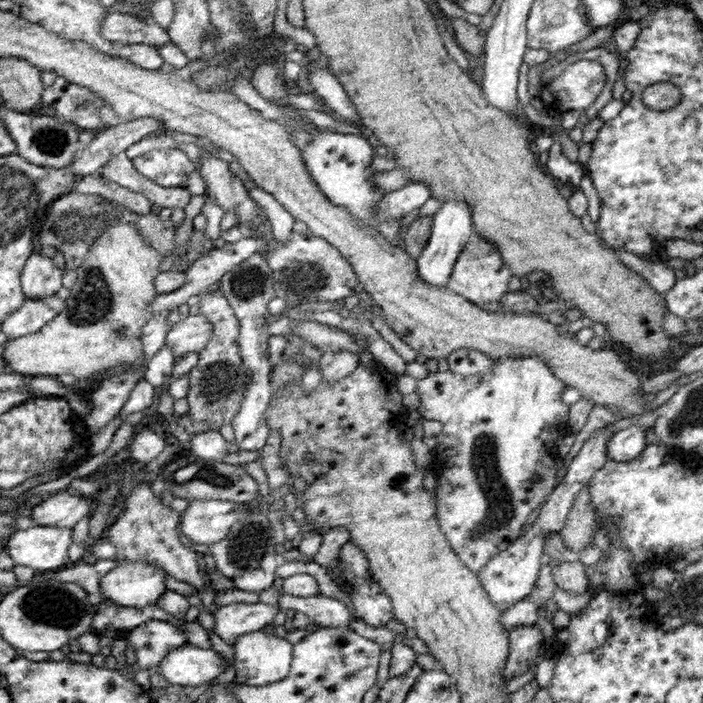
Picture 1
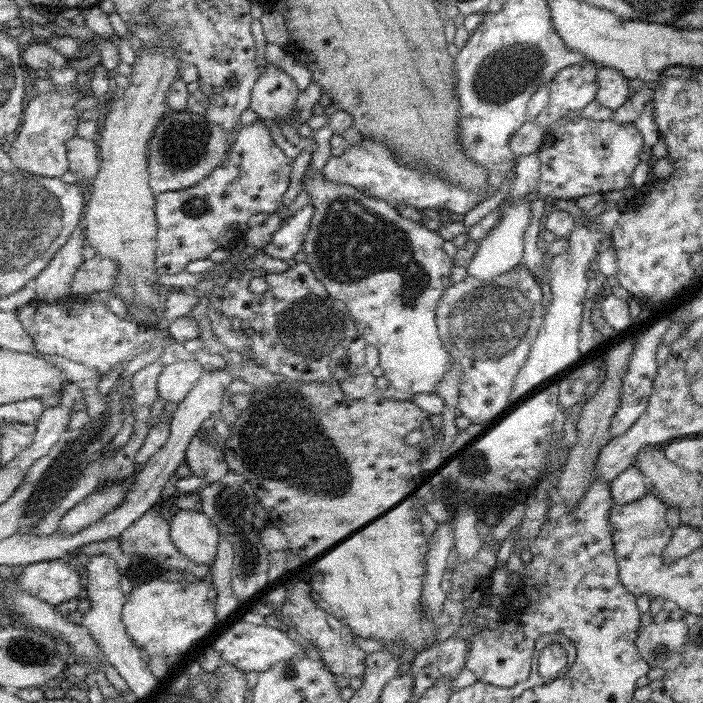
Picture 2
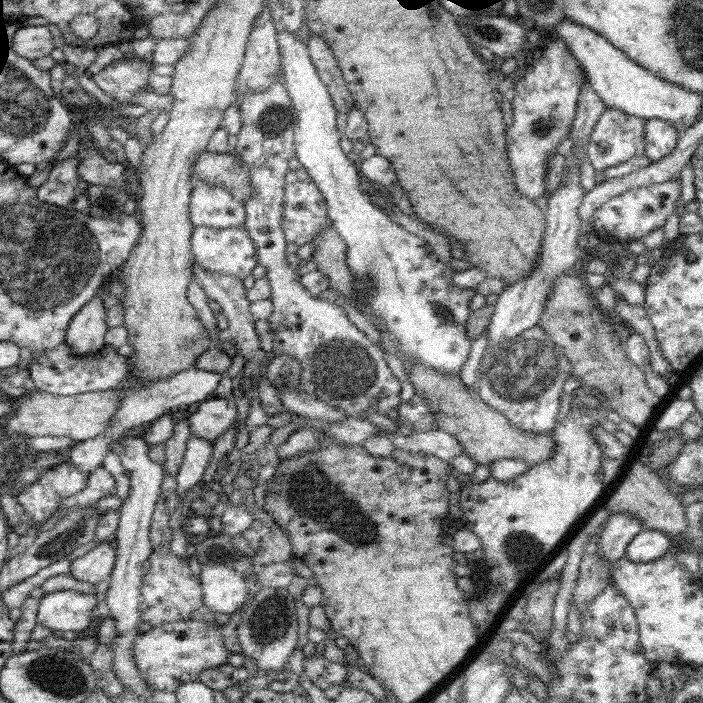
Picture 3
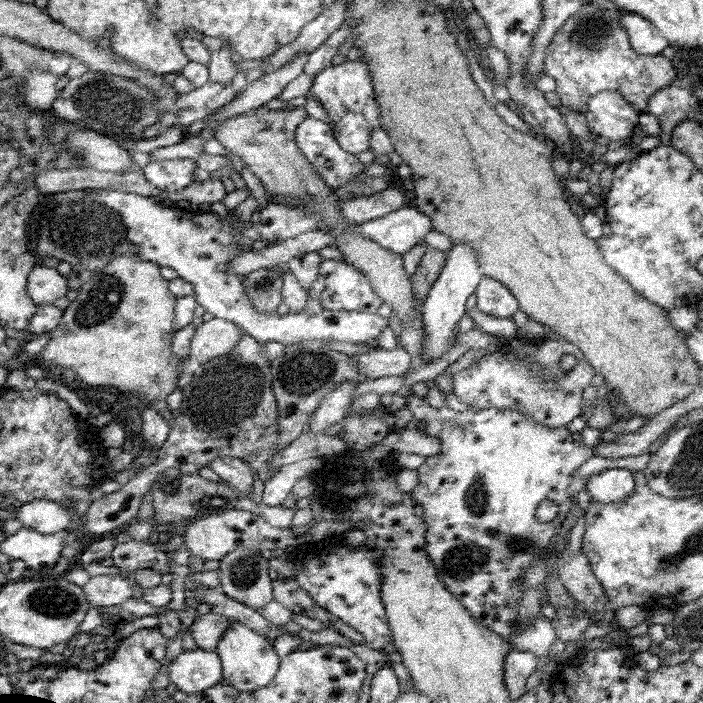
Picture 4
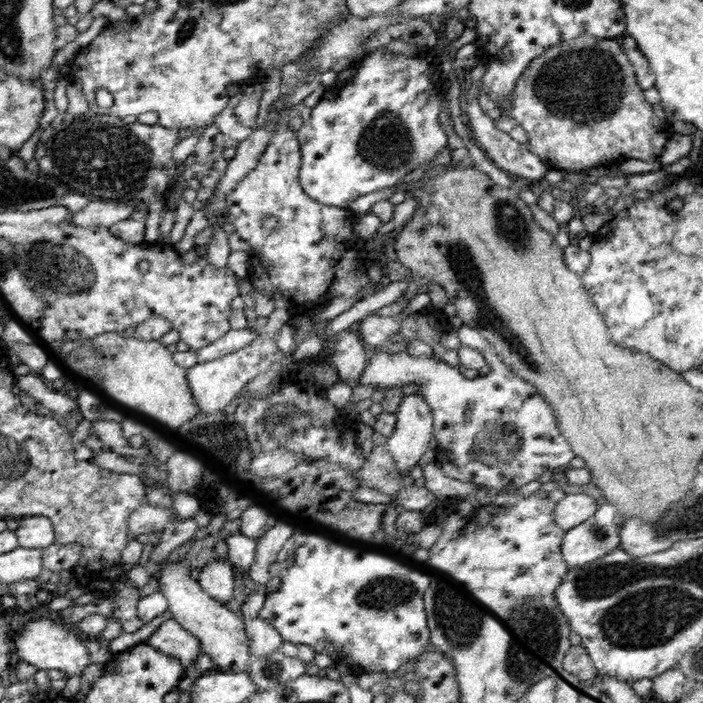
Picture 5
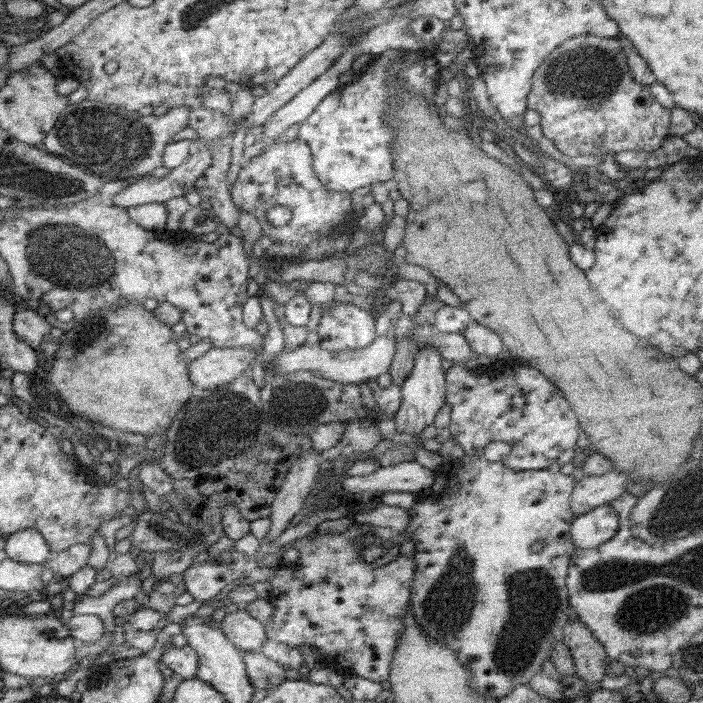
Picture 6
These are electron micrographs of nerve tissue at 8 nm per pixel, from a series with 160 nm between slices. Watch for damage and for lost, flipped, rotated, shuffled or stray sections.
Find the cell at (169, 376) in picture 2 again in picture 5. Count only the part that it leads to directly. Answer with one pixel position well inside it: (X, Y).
(216, 383)

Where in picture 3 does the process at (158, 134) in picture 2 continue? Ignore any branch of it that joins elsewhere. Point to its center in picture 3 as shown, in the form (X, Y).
(211, 206)

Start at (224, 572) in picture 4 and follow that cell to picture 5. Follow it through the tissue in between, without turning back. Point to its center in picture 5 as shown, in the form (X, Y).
(264, 640)

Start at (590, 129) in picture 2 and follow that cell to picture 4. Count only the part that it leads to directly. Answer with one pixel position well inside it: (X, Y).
(612, 117)

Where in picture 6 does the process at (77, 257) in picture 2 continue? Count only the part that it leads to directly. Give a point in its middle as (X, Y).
(29, 326)

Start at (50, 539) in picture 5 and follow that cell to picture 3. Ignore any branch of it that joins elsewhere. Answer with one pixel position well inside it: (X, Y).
(93, 568)

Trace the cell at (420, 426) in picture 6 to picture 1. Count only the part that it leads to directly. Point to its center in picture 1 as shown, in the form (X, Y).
(453, 226)

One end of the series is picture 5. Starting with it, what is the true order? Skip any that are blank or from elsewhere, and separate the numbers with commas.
5, 6, 4, 1, 3, 2

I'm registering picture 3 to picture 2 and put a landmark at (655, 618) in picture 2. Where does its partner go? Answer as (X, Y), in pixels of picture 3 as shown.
(678, 674)

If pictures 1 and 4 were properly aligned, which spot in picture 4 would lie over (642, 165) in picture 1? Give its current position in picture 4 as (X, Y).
(661, 200)

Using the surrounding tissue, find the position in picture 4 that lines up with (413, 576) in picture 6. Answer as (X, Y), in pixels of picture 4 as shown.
(425, 543)

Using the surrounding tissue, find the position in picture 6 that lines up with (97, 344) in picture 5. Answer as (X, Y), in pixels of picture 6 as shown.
(106, 330)

